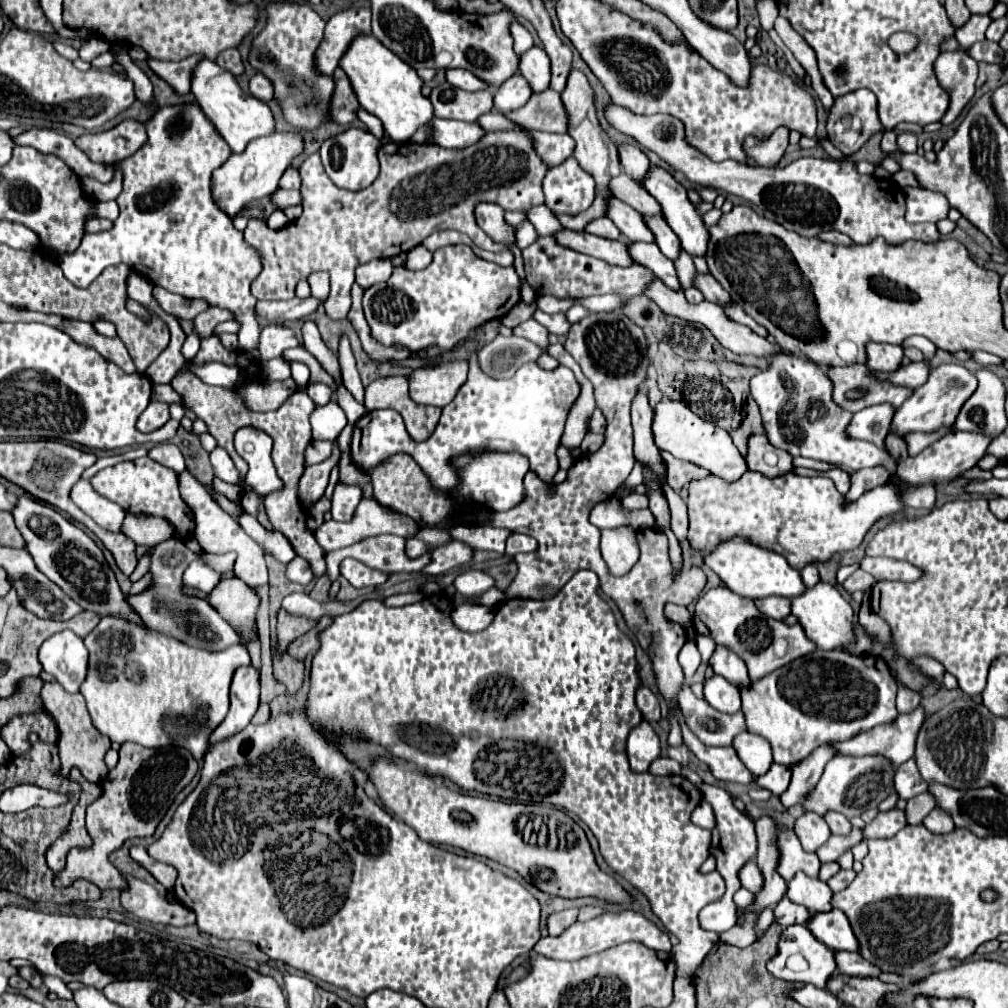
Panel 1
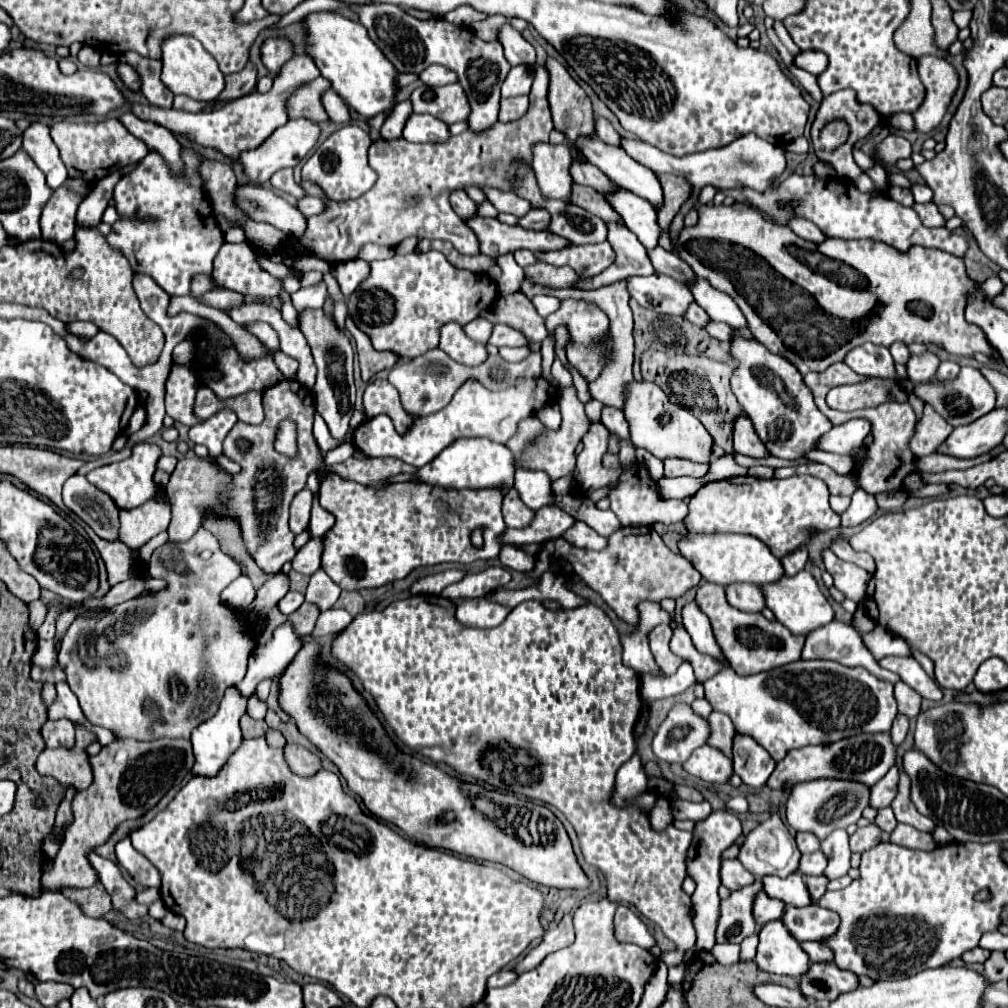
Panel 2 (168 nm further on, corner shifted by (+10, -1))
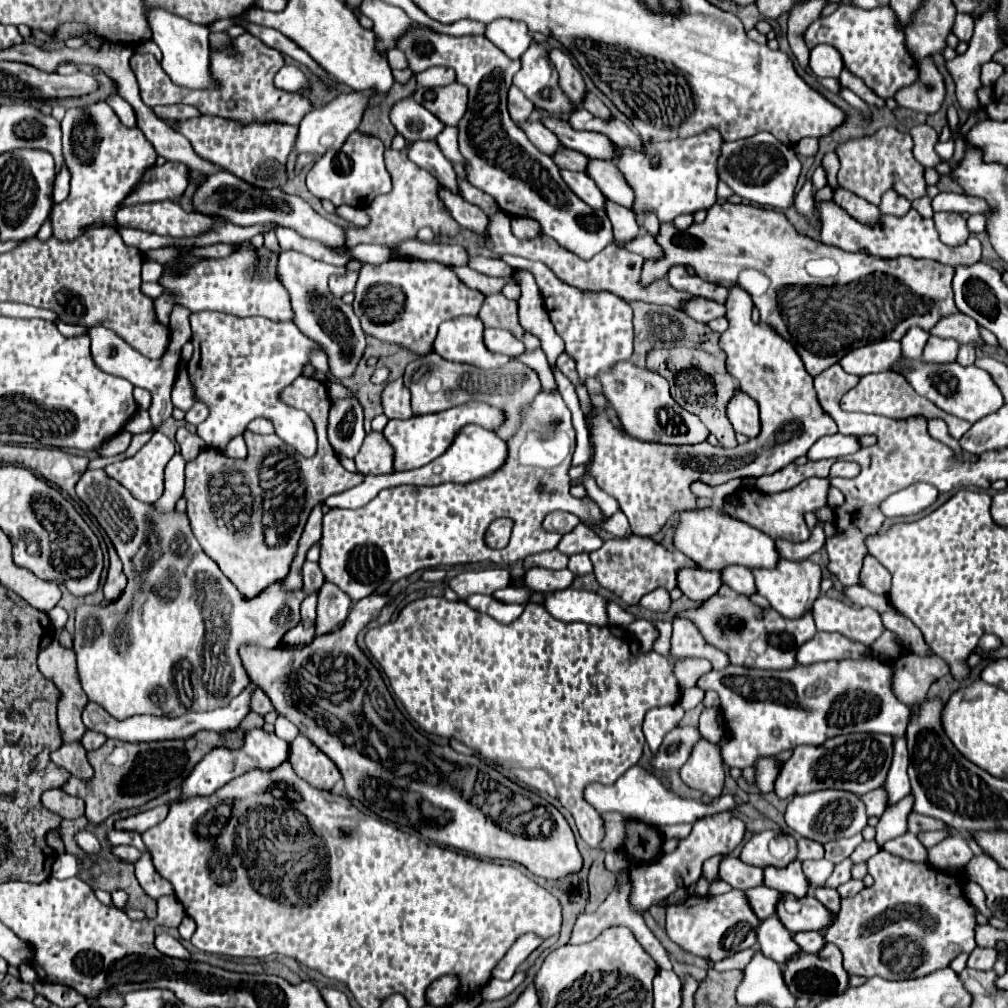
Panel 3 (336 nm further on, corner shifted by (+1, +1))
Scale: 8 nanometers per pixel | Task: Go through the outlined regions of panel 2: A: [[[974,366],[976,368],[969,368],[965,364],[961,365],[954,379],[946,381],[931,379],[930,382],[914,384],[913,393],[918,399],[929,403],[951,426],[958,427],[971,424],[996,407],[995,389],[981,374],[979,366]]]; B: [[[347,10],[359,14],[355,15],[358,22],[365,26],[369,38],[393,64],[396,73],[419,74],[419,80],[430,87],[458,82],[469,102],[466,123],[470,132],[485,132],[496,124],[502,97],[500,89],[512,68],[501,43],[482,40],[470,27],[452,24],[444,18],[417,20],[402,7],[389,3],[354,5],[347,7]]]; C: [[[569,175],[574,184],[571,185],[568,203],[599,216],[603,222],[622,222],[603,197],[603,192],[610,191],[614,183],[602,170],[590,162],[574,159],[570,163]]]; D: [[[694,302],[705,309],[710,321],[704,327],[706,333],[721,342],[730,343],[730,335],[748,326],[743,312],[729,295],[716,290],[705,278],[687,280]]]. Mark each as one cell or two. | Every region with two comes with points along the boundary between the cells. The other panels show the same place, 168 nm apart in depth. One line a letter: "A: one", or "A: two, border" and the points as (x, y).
A: one
B: two, border (418, 73), (428, 65), (436, 63), (448, 67), (458, 81)
C: two, border (574, 183), (588, 185), (602, 193)
D: two, border (710, 321), (728, 323), (735, 330)

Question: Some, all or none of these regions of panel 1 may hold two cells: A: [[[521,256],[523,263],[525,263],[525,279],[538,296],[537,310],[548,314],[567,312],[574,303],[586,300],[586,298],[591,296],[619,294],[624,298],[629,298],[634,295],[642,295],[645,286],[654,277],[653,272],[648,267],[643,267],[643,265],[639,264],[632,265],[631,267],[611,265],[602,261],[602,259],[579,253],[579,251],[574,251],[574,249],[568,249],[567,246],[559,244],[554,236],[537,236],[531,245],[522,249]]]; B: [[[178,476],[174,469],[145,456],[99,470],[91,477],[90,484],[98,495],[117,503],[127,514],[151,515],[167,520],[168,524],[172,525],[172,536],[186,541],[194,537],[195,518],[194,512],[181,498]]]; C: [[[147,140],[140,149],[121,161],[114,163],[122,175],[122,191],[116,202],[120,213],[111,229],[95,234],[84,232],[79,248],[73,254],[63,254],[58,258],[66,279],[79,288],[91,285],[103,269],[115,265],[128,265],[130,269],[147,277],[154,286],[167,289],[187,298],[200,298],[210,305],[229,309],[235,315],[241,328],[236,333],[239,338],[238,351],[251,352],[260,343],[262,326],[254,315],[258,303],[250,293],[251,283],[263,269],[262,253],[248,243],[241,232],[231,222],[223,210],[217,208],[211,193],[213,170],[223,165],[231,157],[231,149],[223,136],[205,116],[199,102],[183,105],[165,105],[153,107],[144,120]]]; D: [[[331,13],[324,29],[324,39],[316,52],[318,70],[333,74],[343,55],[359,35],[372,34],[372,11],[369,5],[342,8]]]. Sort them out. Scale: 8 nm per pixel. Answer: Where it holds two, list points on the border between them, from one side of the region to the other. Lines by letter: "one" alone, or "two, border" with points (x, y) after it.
A: two, border (538, 296), (547, 294), (576, 301)
B: one
C: one
D: one

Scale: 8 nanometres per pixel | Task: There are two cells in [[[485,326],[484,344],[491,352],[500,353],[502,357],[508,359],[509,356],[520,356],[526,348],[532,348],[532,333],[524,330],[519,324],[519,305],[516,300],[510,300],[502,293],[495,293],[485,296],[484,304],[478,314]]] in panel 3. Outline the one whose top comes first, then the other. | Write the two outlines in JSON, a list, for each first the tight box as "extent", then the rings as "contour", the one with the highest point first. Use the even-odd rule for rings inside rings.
[{"extent":[478,293,532,348],"contour":[[[502,293],[485,296],[478,317],[485,327],[507,330],[522,340],[526,348],[532,348],[532,333],[519,324],[519,305],[516,300],[510,300]]]},{"extent":[484,327,525,359],"contour":[[[485,327],[484,344],[491,352],[500,353],[502,357],[508,359],[509,356],[520,356],[525,352],[522,340],[501,328]]]}]

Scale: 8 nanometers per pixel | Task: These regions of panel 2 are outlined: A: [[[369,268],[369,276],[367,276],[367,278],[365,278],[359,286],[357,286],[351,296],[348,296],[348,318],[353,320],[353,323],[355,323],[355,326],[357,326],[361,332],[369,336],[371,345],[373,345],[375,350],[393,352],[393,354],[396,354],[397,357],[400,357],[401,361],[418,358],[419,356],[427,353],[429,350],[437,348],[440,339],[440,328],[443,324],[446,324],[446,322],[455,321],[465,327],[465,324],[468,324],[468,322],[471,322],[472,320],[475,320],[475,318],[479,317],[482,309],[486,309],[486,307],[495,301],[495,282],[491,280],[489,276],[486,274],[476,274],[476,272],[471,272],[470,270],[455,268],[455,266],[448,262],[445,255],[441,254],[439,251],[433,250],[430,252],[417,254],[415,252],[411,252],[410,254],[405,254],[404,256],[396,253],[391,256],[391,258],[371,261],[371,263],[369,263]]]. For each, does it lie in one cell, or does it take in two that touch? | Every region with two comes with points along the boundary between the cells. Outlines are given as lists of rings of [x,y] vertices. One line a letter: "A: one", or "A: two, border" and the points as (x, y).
A: one

